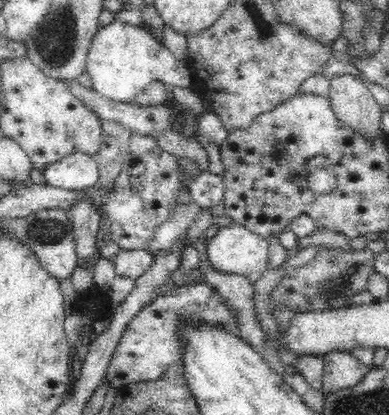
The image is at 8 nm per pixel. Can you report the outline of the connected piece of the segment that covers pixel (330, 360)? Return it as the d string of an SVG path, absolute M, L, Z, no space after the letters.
M330 351L324 354L324 380L322 382L324 396L336 390L344 390L356 386L356 382L366 374L370 366L362 366L348 351Z

